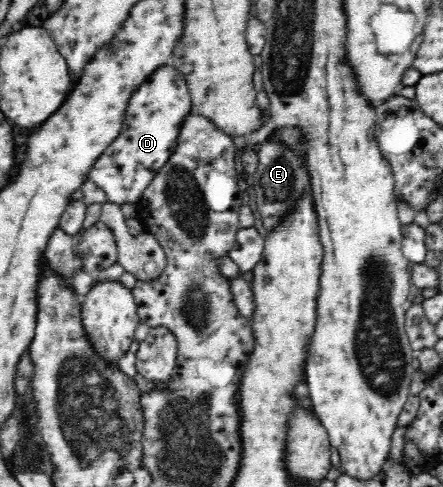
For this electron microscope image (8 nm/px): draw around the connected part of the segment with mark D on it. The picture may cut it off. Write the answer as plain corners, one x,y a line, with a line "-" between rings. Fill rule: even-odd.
170,63
154,69
128,97
119,133
93,161
87,179
105,191
107,202
137,205
155,174
175,151
180,123
192,112
192,101
185,76

